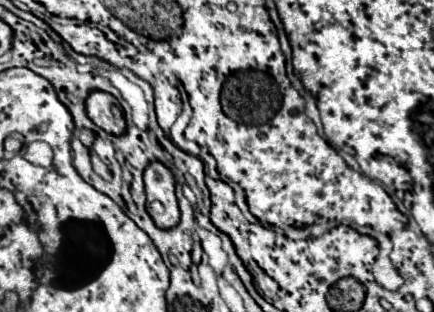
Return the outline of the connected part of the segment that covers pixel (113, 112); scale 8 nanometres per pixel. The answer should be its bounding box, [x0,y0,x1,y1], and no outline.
[86,90,126,134]

